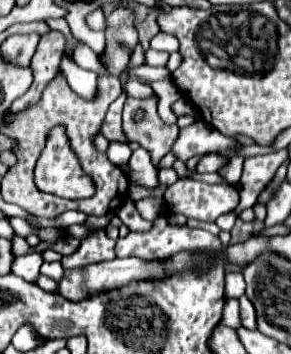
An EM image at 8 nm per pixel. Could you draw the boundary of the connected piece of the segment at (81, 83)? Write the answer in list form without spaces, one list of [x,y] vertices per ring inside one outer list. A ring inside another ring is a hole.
[[[68,59],[62,61],[62,67],[64,67],[64,75],[68,79],[70,89],[76,95],[80,95],[86,101],[90,101],[90,99],[94,99],[98,95],[98,75],[78,67],[76,63],[72,63]]]

